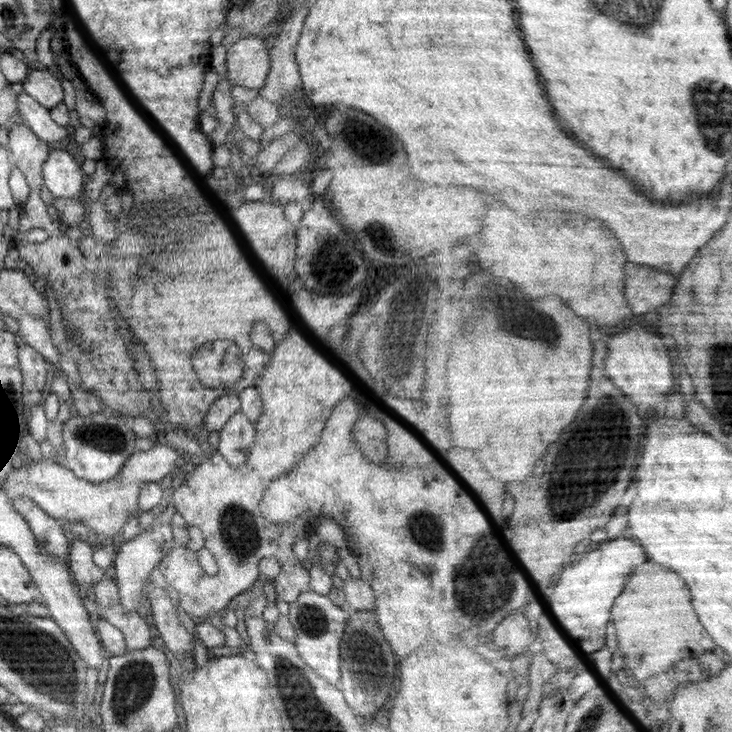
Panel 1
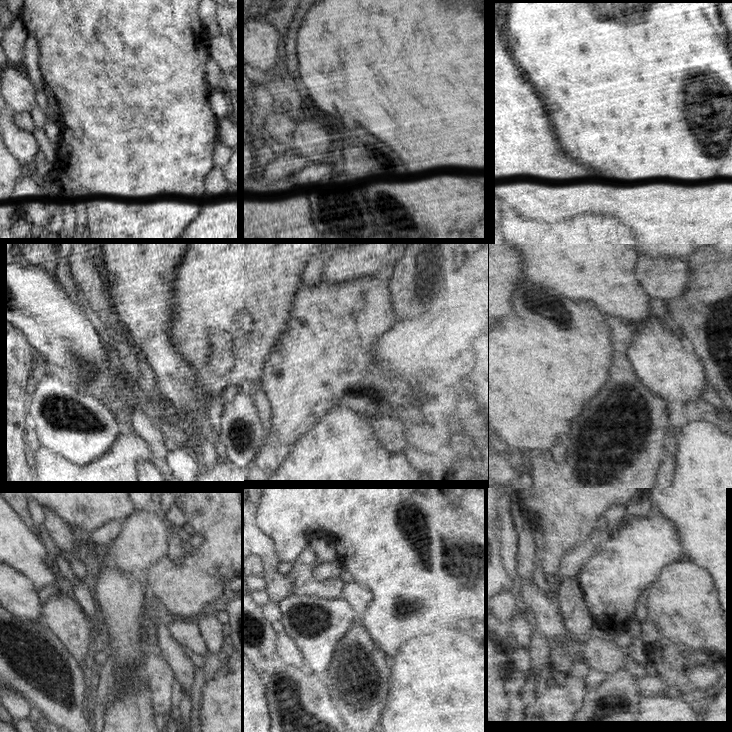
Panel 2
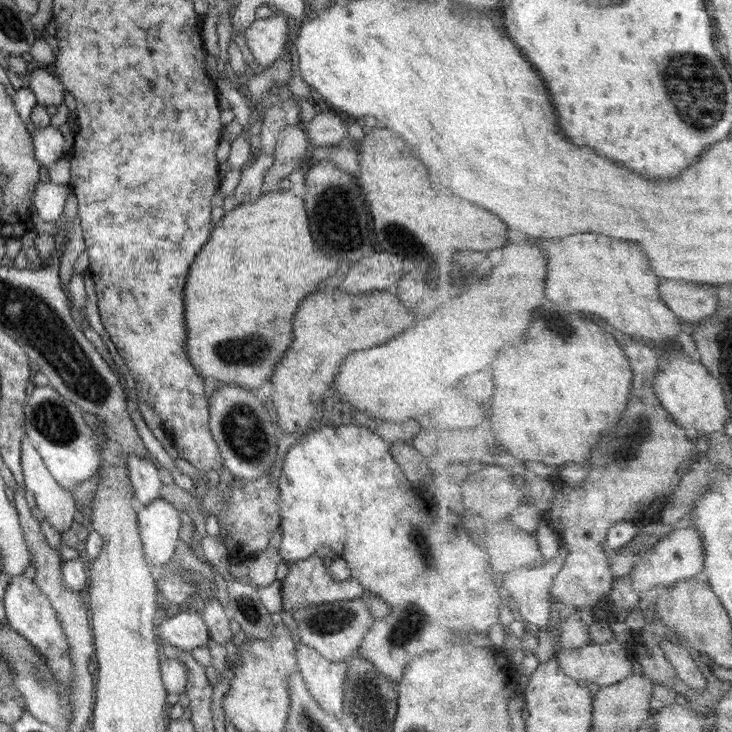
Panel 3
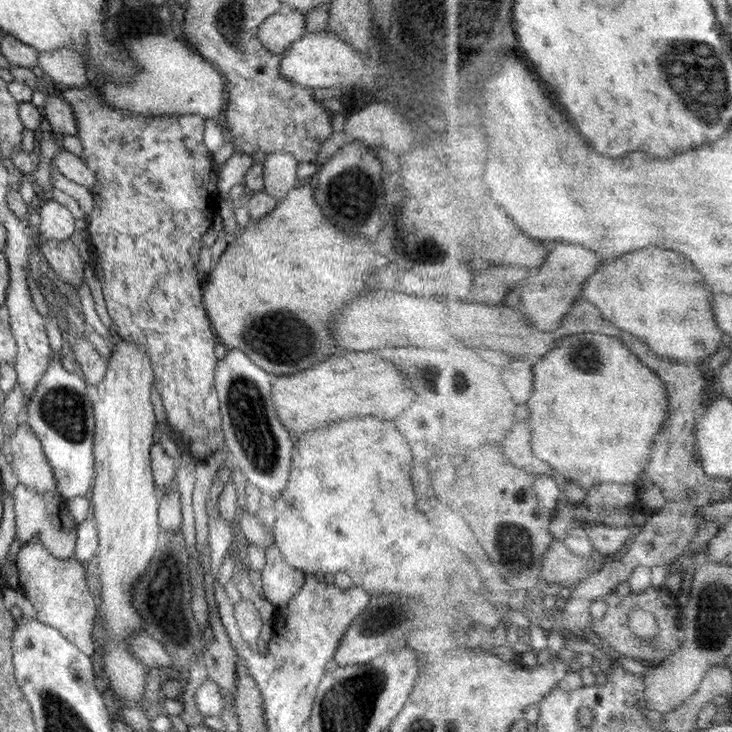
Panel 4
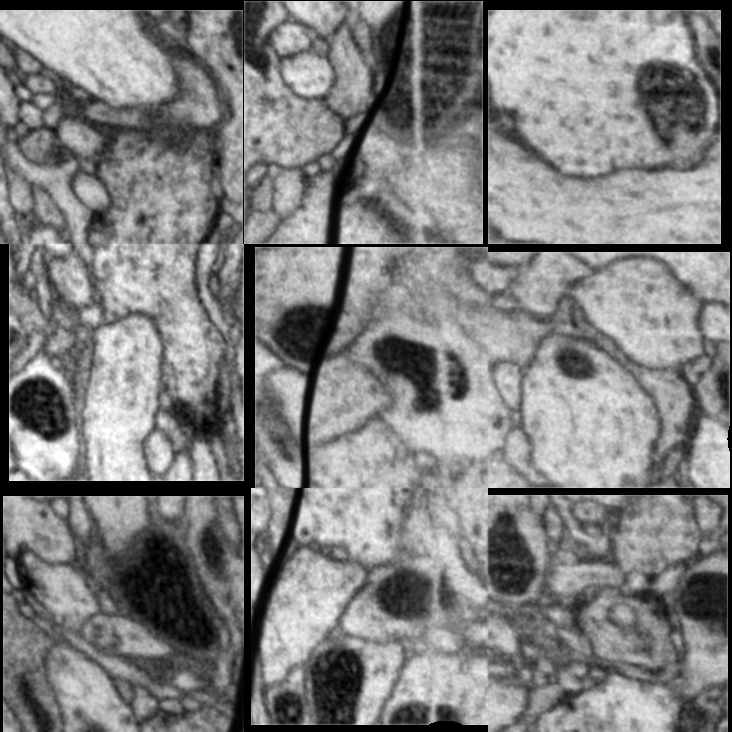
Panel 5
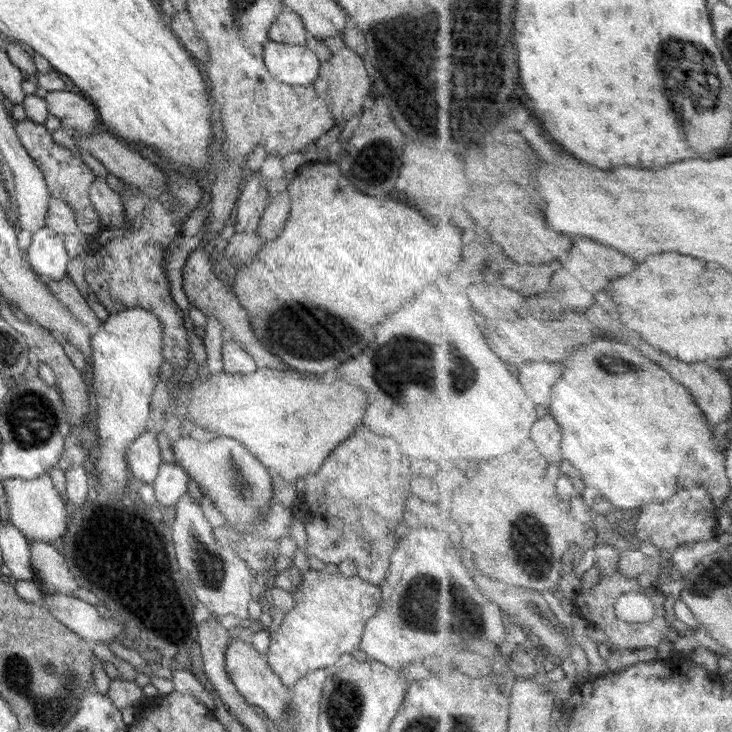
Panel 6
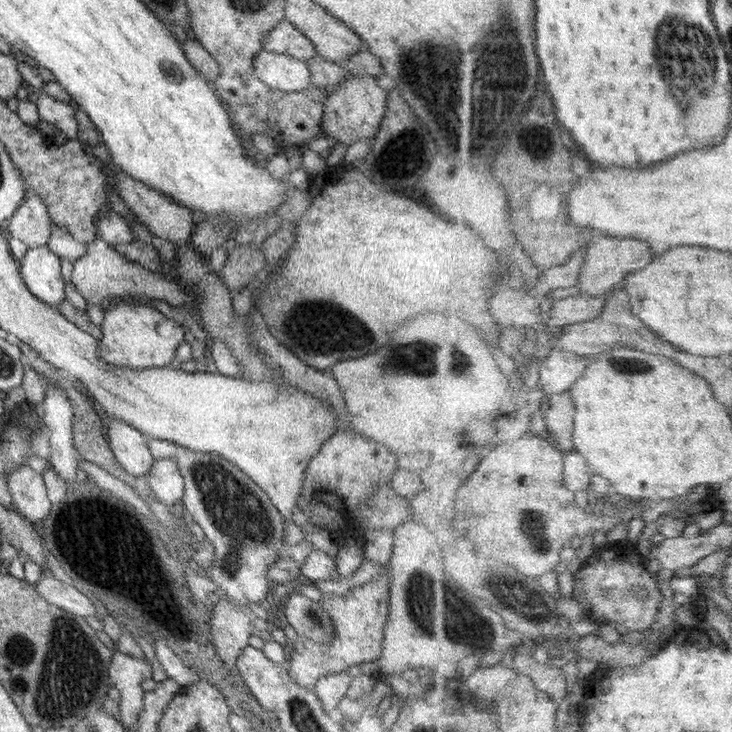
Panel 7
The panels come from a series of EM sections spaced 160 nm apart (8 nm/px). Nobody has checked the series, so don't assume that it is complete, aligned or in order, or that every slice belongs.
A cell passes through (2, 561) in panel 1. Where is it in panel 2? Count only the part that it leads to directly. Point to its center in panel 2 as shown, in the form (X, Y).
(14, 593)

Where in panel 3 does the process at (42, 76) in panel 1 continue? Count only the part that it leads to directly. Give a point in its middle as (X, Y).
(48, 91)

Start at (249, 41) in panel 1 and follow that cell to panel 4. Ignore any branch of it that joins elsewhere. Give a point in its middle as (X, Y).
(279, 32)

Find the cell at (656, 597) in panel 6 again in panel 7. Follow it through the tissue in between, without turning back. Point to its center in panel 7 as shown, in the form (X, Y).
(608, 584)

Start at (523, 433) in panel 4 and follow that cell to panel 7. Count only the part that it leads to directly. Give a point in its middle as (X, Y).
(561, 418)

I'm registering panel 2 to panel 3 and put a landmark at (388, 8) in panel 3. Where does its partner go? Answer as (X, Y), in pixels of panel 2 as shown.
(376, 15)

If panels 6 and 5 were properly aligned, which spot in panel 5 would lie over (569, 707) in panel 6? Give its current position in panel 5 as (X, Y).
(558, 721)

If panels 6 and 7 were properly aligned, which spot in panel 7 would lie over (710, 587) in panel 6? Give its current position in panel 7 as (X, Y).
(717, 570)

